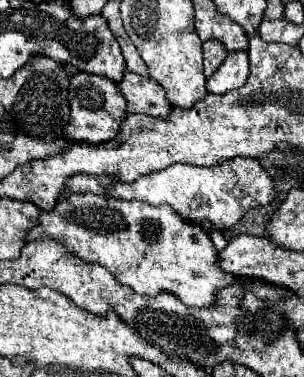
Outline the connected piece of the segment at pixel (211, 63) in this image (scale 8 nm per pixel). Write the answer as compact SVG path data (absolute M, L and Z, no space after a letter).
M213 39L205 41L205 43L203 43L205 77L211 77L211 75L217 71L217 67L225 61L225 57L227 57L227 49L225 49L221 43L217 43L217 41L213 41Z

